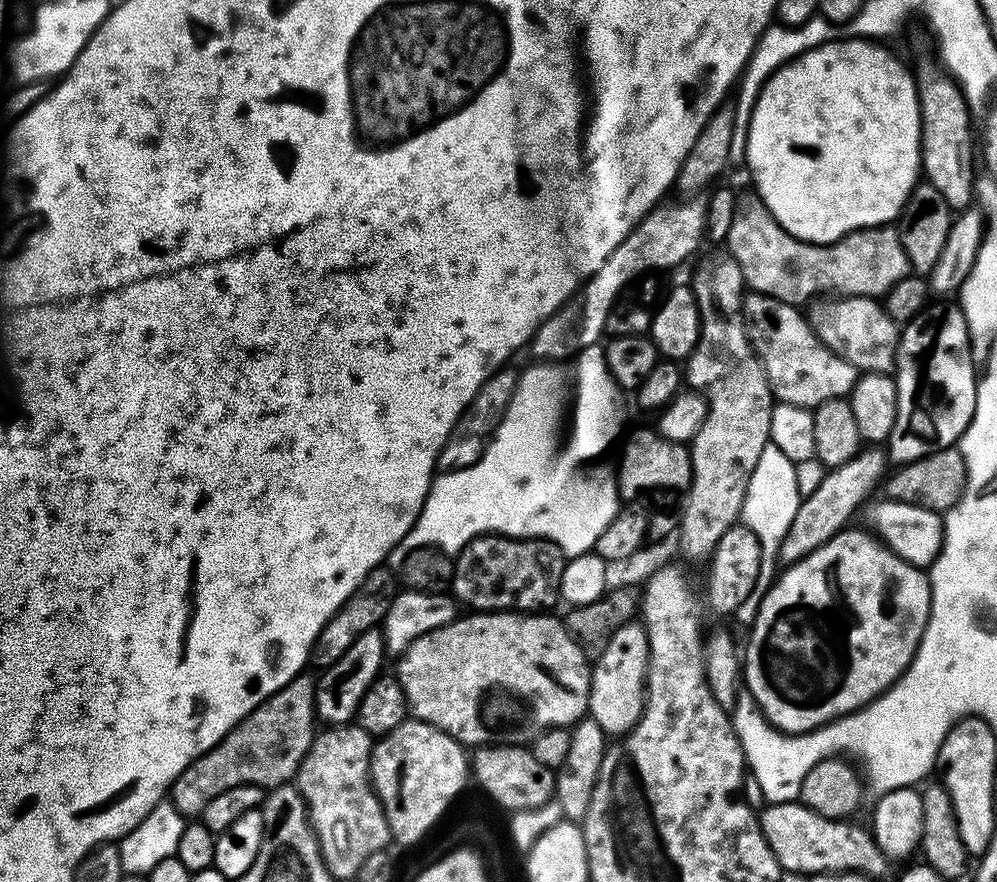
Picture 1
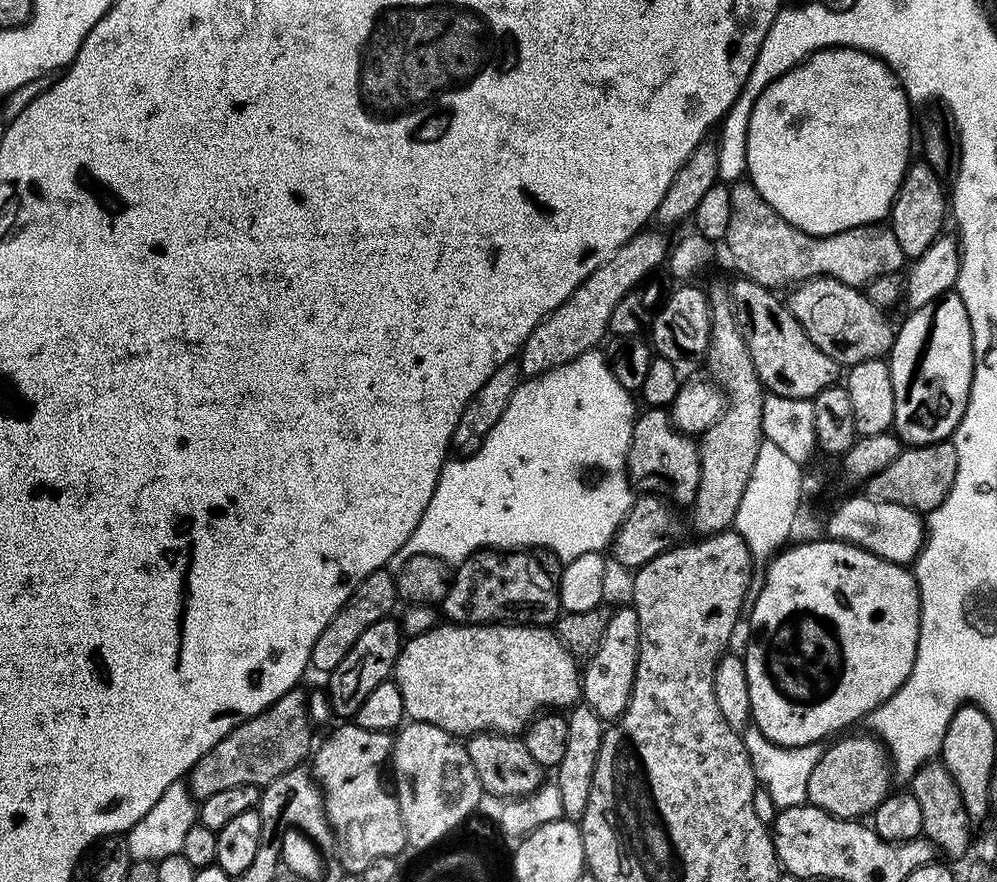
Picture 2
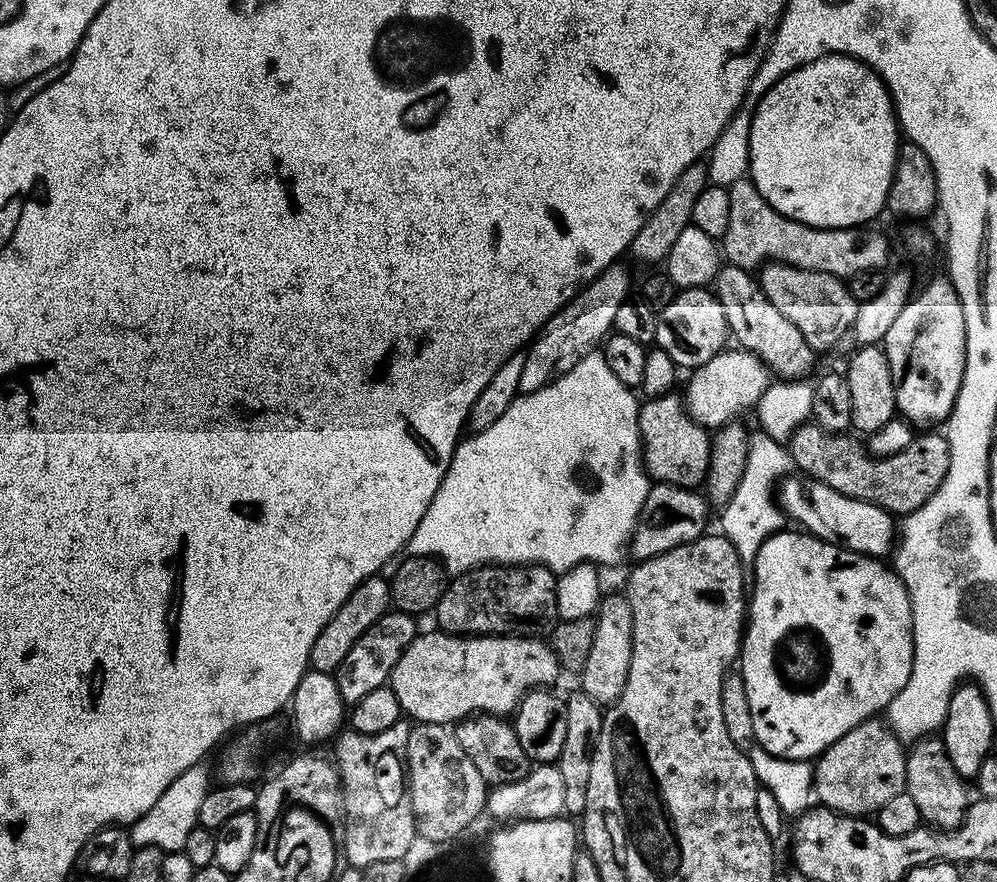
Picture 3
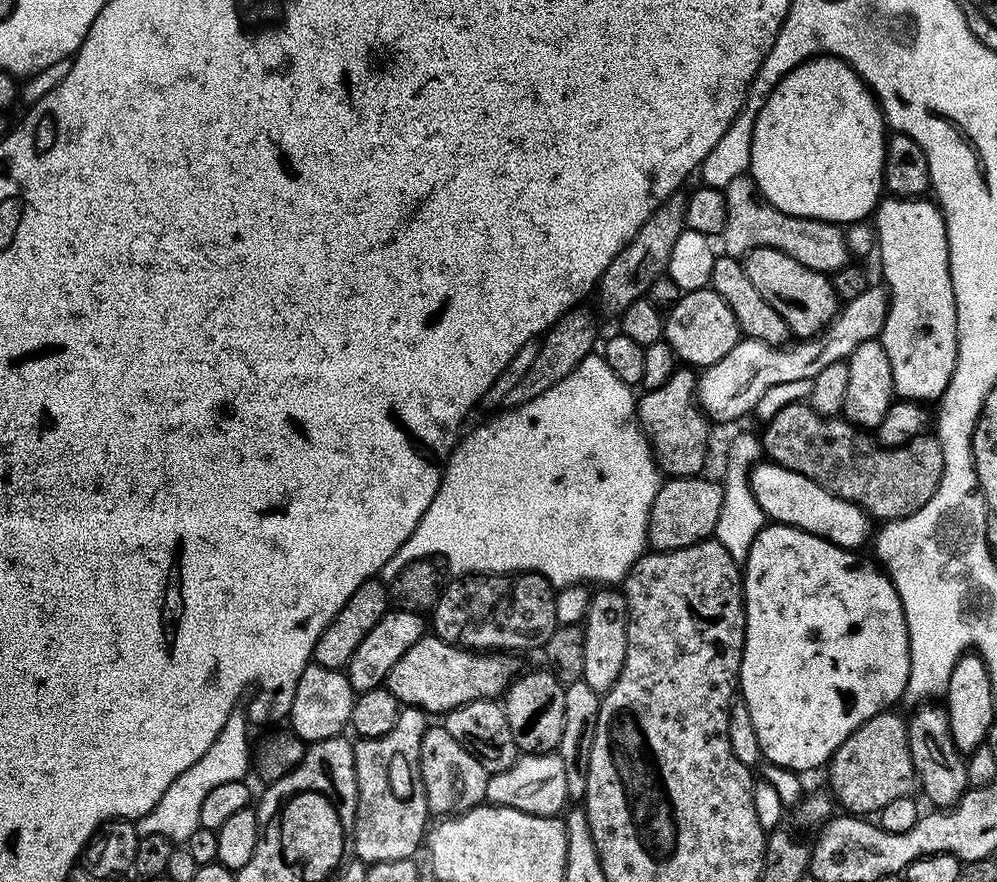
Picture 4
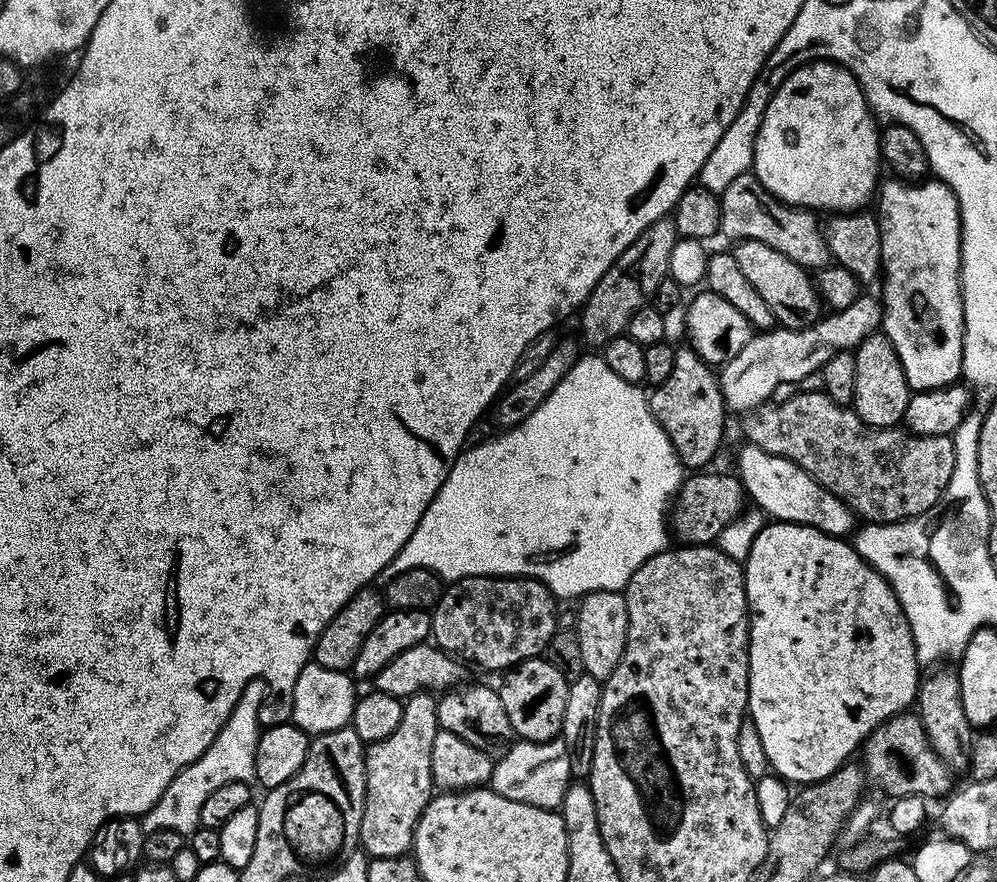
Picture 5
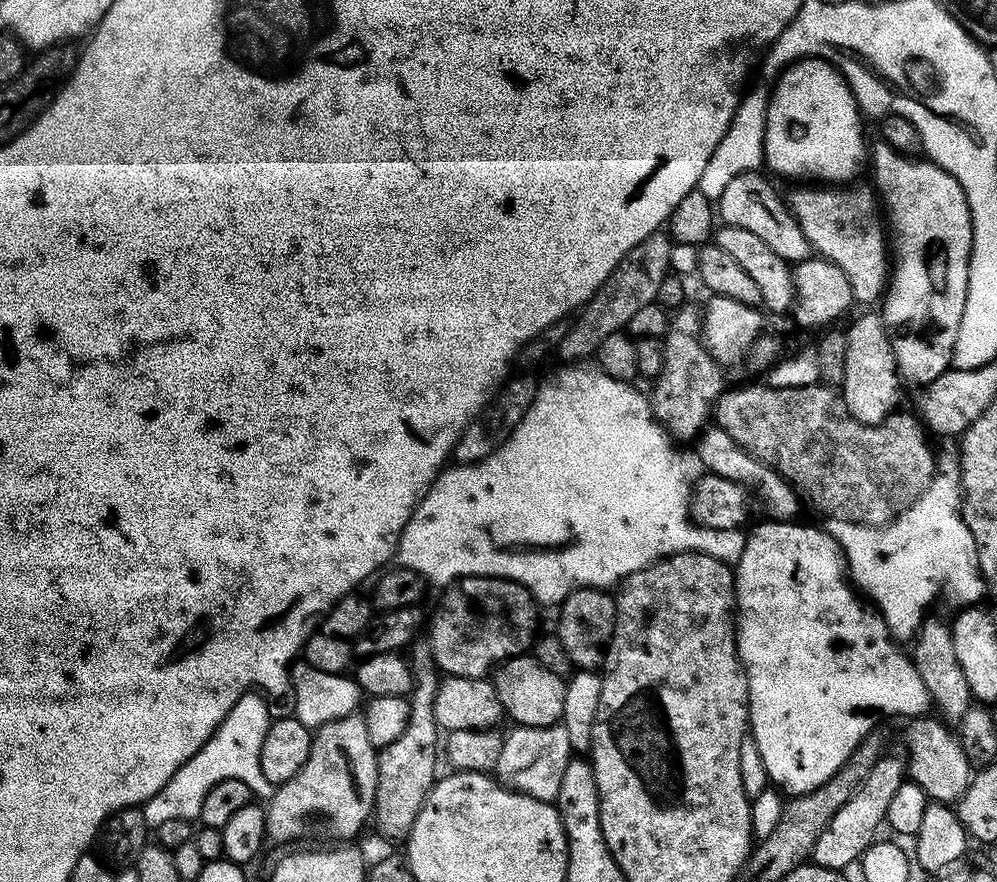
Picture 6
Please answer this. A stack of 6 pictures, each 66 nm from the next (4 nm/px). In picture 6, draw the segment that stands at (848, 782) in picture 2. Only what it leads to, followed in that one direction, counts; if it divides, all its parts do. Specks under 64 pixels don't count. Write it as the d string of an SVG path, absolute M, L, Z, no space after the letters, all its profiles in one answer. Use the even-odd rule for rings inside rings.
M928 718L909 719L912 721L904 728L904 748L908 751L908 756L906 755L906 776L911 783L917 784L928 795L929 801L951 805L963 796L969 782L972 781L974 769L972 763L966 758L953 729L951 732L950 729L946 728L948 726L939 719L936 719L937 721L924 719Z

